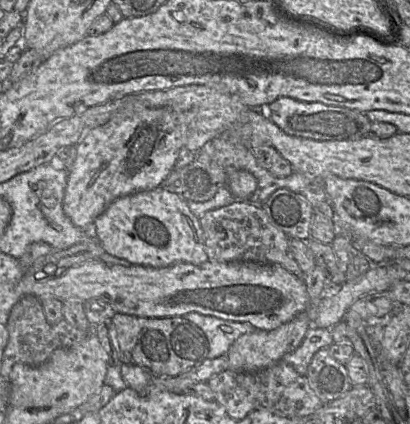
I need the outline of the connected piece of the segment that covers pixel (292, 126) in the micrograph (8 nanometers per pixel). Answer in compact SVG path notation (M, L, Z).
M279 97L266 108L267 117L288 135L313 140L356 140L369 133L372 120L368 112L327 105L321 102L302 102L291 97Z

